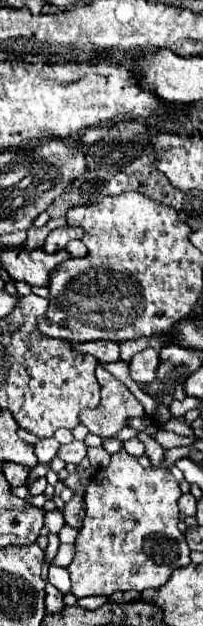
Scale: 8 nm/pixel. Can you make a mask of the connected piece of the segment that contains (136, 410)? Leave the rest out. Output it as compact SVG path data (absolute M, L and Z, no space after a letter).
M102 365L96 367L96 379L102 387L102 399L96 409L82 409L80 413L80 423L86 425L90 433L102 439L114 437L122 427L126 427L126 419L144 417L140 401Z

